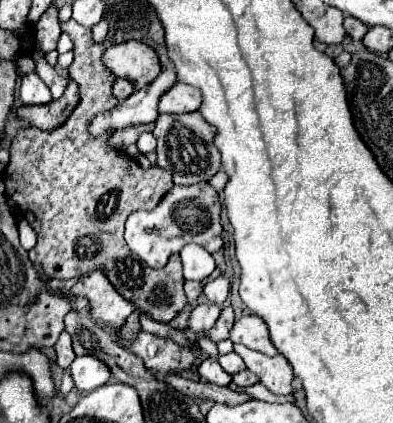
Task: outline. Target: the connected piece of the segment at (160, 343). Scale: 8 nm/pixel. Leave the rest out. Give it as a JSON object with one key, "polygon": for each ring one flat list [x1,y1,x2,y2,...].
{"polygon":[[140,331,130,345,130,351,136,353,144,365,160,375,178,375,190,371,196,361,196,353,188,345,178,345,170,337,160,337]]}

